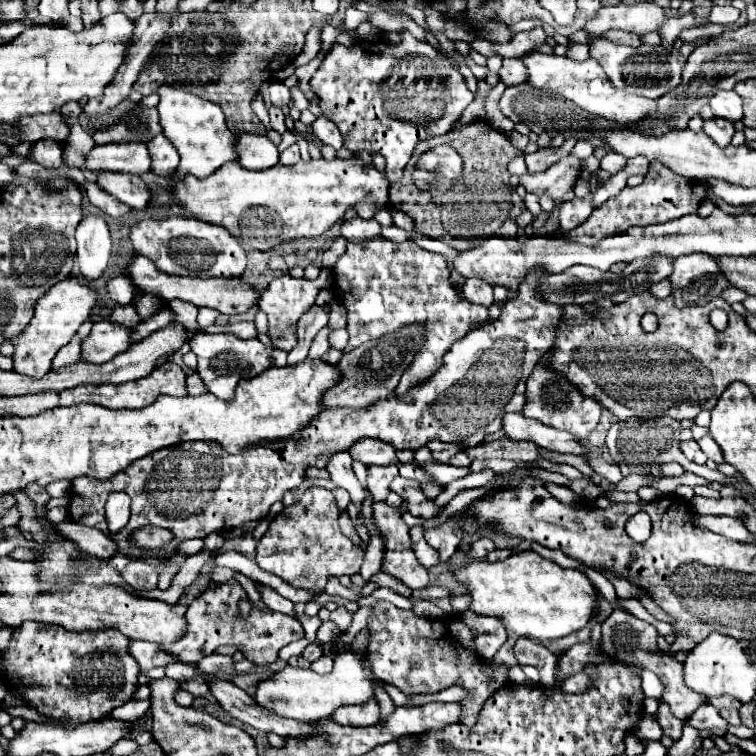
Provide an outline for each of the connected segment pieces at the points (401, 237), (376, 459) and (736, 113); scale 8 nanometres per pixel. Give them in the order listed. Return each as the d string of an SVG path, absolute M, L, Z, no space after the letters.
M396 225L386 227L386 229L382 231L382 235L386 235L386 237L392 239L392 241L406 241L406 239L410 239L410 233L406 233L404 229L400 229L400 227L396 227Z
M362 439L356 445L350 447L352 459L364 463L364 465L390 465L398 461L396 449L390 449L386 441L374 441L374 439Z
M722 91L722 93L716 93L712 99L710 99L710 107L712 107L712 113L716 117L724 117L728 121L738 121L742 119L742 99L738 97L738 93L734 91Z

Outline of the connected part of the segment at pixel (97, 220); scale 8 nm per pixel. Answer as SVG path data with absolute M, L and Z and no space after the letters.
M88 215L76 229L78 241L78 269L86 281L98 279L110 261L112 237L108 223L98 215Z

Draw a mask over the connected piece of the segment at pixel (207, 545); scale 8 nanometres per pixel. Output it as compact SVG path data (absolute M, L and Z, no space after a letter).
M210 533L204 539L204 549L208 549L208 551L220 551L222 545L224 545L224 535L222 533Z

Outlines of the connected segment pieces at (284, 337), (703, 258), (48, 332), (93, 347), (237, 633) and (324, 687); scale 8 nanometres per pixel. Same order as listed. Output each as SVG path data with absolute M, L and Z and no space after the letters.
M288 273L282 275L282 277L276 277L268 283L268 287L264 289L260 301L258 301L258 307L268 315L268 335L270 339L276 343L278 349L284 349L284 351L290 351L294 345L296 345L296 323L298 319L314 305L314 299L320 291L320 279L319 280L306 280L304 277L296 279L296 277L290 277Z
M692 253L676 257L672 281L672 297L678 307L704 305L720 297L724 289L732 287L722 273L718 273L718 259L708 253Z
M70 275L58 281L58 285L50 287L38 301L34 309L34 317L30 319L28 327L12 339L16 351L12 355L14 359L14 371L30 377L44 377L50 371L50 361L58 353L60 347L70 343L70 339L76 335L78 327L90 319L94 305L98 303L98 291L92 285L84 285L82 275Z
M110 317L92 325L92 333L82 341L82 359L90 363L106 363L132 345L132 327L114 323Z
M230 579L226 583L210 583L210 589L196 597L186 611L186 633L182 639L170 643L170 645L160 645L166 653L174 655L176 659L184 663L198 663L202 657L214 653L220 645L238 645L240 651L246 655L248 661L254 661L258 665L274 663L278 657L278 651L304 637L304 629L296 617L278 613L278 611L260 611L258 607L252 605L252 611L246 619L238 617L238 601L248 599L246 591L236 579Z
M346 651L346 653L338 653L336 659L334 659L334 669L332 673L328 675L318 675L314 673L312 669L300 669L300 667L292 667L292 665L286 665L282 671L278 671L272 679L266 679L266 681L260 681L256 685L256 693L252 695L254 703L260 705L262 709L268 709L268 711L274 711L276 715L280 717L290 717L290 719L296 719L296 721L302 721L302 723L314 723L318 719L324 719L324 717L330 717L338 707L344 707L344 705L364 705L370 697L374 697L374 685L380 683L384 685L382 681L378 681L370 669L370 661L368 657L358 657L354 655L352 651Z

